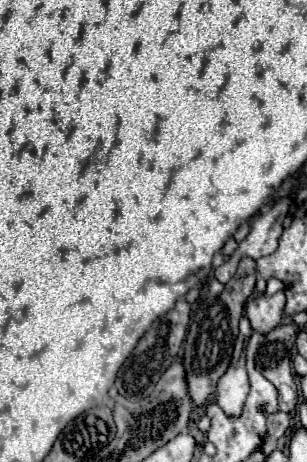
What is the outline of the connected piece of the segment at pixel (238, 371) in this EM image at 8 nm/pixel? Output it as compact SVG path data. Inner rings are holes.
M240 318L240 334L234 342L234 352L230 358L230 366L224 372L224 376L218 380L216 386L216 402L228 412L230 416L238 416L244 400L248 396L248 376L244 368L244 346L252 334L252 328L248 324L248 318Z

